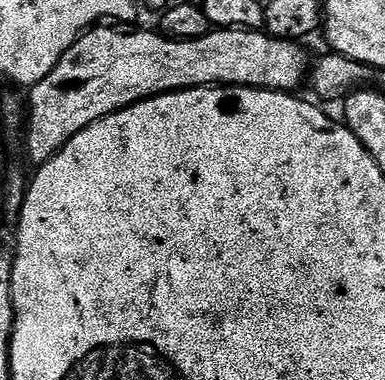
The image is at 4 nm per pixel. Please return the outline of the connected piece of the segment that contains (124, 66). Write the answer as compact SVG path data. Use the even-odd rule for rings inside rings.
M99 25L94 29L88 30L79 36L71 48L68 49L61 57L61 61L53 69L53 73L49 73L49 77L45 77L36 87L30 88L31 108L27 111L27 155L35 162L35 165L42 165L49 162L57 152L59 152L67 142L70 141L77 133L81 133L81 129L85 129L89 125L93 125L93 121L97 121L106 115L117 113L121 109L125 109L128 103L140 103L146 99L151 99L155 95L166 95L169 91L185 91L188 87L210 87L212 85L226 85L228 87L258 87L260 91L286 91L294 92L294 87L304 86L305 80L309 75L309 58L302 51L298 42L289 39L274 39L272 35L264 33L262 30L257 31L225 31L222 29L212 29L199 39L165 39L162 35L151 31L131 31L128 35L122 35L119 31L114 31L114 26Z

